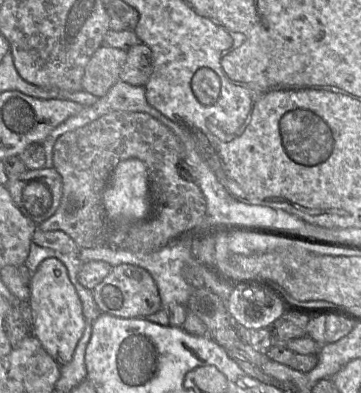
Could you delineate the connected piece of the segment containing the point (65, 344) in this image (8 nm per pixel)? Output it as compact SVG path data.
M47 258L32 273L29 303L35 316L32 334L59 366L68 364L85 330L86 318L68 270L60 260Z

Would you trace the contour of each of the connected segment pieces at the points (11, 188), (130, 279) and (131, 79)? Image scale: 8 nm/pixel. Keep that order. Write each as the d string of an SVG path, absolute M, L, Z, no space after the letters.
M54 167L27 169L17 177L8 178L5 186L23 215L40 224L58 209L63 181Z
M120 264L92 289L93 298L101 312L120 318L145 318L162 309L157 285L150 273L142 267Z
M144 43L126 50L127 57L120 71L120 79L130 85L145 86L153 71L153 57Z

